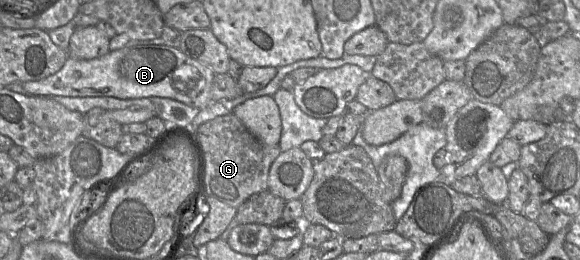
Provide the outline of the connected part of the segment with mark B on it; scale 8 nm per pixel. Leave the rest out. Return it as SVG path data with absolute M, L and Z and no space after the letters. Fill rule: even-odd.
M162 38L140 42L111 50L102 57L84 60L68 57L55 74L39 81L22 83L28 95L98 97L136 99L145 97L171 98L199 109L214 103L211 88L216 74L199 61L187 56L177 47L163 44Z

